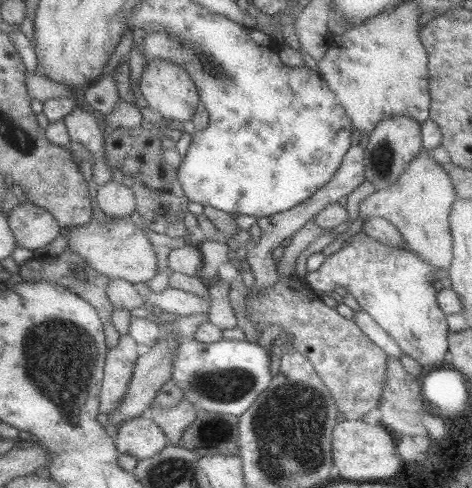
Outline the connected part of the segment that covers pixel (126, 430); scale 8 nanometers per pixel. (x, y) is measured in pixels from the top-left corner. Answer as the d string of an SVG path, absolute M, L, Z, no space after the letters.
M149 415L124 420L115 429L113 438L119 454L128 454L139 461L152 458L171 443L166 433Z

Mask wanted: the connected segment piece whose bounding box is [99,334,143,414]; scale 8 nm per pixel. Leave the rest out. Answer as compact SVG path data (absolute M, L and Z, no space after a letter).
M121 335L118 345L107 353L104 378L101 386L99 412L110 414L126 396L130 379L134 374L136 361L143 349L136 340L128 335Z

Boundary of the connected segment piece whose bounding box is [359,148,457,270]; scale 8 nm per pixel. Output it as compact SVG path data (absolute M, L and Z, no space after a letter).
M423 148L422 152L412 162L408 162L404 172L398 176L398 180L392 186L388 186L388 188L381 191L374 191L363 202L360 202L359 217L362 221L373 217L381 217L388 220L400 231L400 234L407 242L407 246L412 248L422 260L430 262L435 270L446 270L453 259L453 238L449 219L451 207L456 198L456 190L452 180L450 180L447 169L432 158L429 150Z

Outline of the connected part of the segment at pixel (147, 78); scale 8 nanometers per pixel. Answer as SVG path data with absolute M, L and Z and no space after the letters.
M150 60L143 71L139 90L142 92L148 107L159 112L168 121L186 123L193 120L198 106L201 104L198 89L180 66L168 60Z

